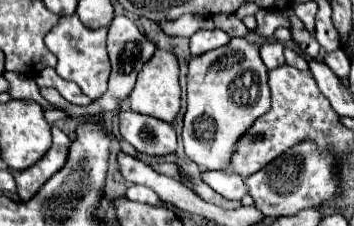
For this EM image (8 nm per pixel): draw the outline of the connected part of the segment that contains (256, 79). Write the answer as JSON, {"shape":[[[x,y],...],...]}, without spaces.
{"shape":[[[234,37],[224,47],[206,51],[190,61],[188,69],[188,109],[184,113],[182,143],[186,155],[202,171],[228,169],[234,143],[244,131],[270,109],[270,89],[266,67],[258,47],[244,37]]]}

